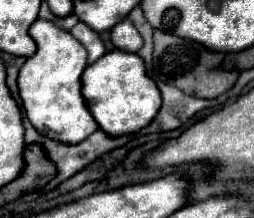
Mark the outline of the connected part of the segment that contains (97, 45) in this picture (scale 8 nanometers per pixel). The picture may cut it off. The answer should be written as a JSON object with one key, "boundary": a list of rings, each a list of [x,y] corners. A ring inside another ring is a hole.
{"boundary":[[[77,23],[73,29],[71,29],[71,35],[87,49],[89,53],[89,63],[95,63],[99,57],[105,55],[105,47],[103,47],[103,41],[101,37],[91,31],[85,23]]]}

